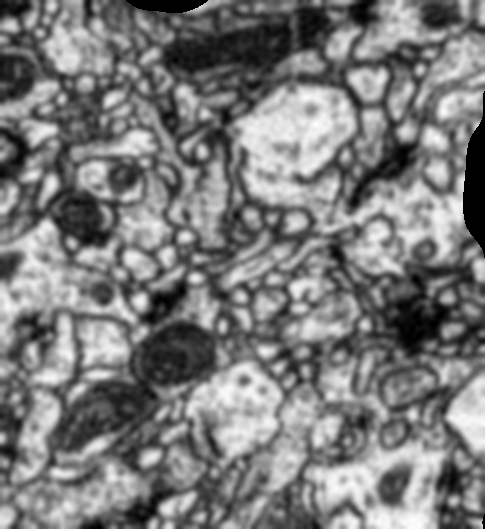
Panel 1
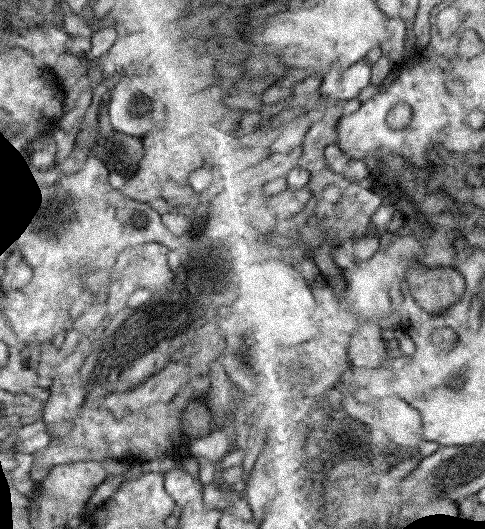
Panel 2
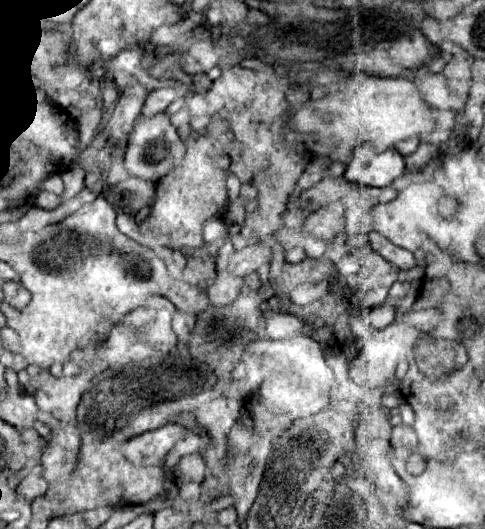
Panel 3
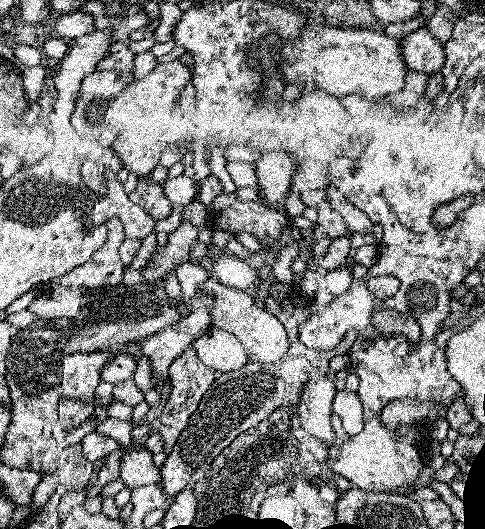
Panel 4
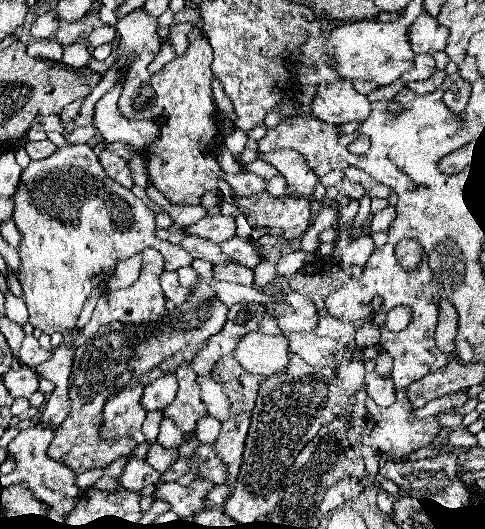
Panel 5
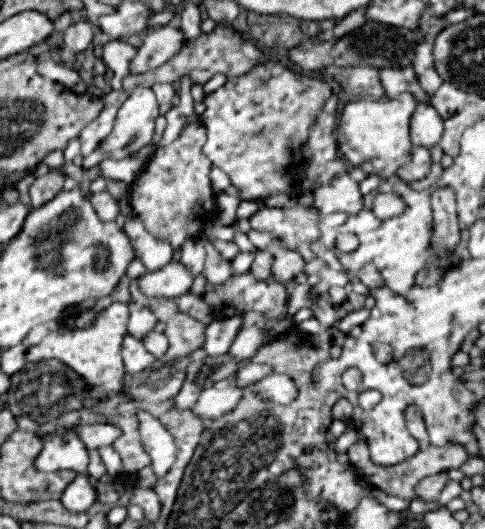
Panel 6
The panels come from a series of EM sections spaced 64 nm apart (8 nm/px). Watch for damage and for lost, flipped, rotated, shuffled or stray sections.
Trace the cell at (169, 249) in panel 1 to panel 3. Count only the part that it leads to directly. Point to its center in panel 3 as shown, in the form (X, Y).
(216, 229)

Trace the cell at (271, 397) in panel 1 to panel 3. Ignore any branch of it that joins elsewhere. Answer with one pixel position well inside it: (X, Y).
(290, 375)

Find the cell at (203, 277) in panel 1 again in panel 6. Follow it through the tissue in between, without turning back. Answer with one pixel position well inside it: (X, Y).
(256, 126)

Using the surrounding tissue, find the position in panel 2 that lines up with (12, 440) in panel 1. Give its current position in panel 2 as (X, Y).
(50, 379)

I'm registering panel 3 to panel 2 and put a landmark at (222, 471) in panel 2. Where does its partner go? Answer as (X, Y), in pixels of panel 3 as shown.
(214, 512)

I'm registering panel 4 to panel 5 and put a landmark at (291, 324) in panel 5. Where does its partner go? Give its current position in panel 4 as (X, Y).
(250, 314)

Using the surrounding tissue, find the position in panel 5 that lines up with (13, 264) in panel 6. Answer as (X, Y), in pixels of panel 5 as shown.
(37, 226)

